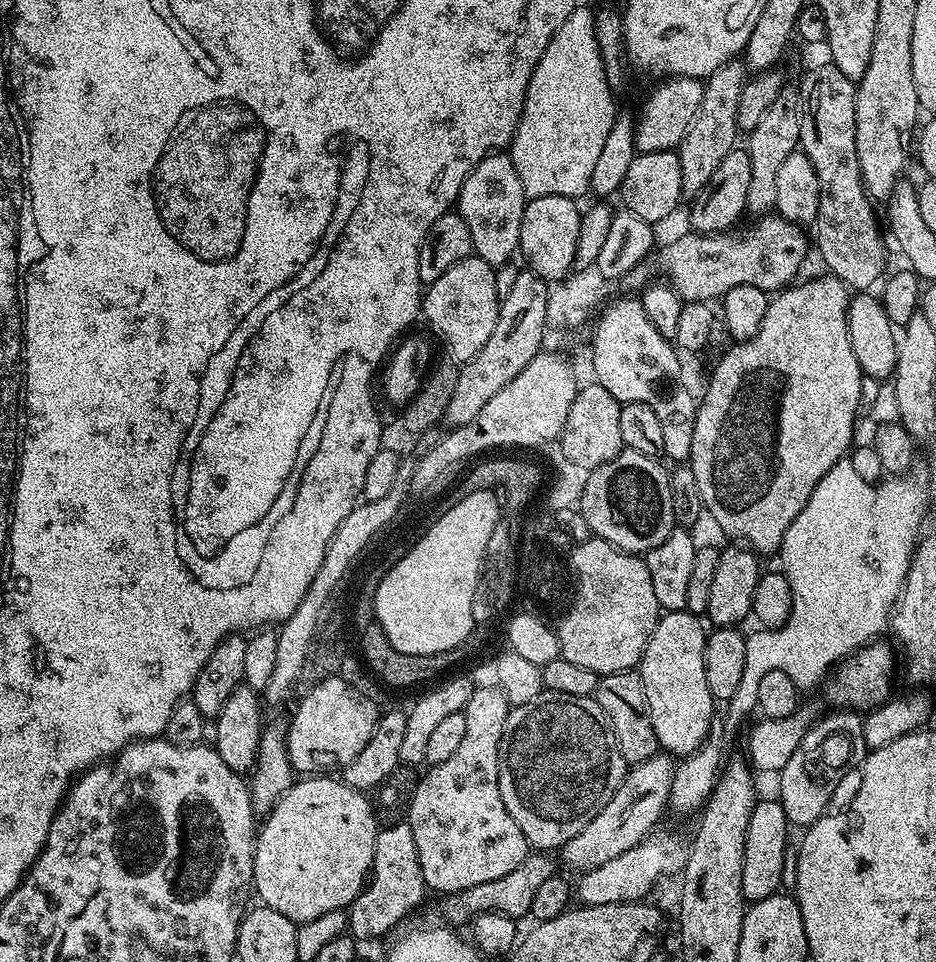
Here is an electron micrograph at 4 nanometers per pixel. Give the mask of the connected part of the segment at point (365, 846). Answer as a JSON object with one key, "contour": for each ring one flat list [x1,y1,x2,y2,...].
{"contour":[[316,774,311,778,300,778,293,783,292,787,287,788,277,804,274,805,272,811,263,817,261,826,254,836,254,851,252,853,252,882,254,885,255,895,260,895,259,903,263,907,270,910,278,910,278,914,286,914,286,918,290,918,297,924,305,924,310,922,310,918,319,918,321,914,330,914,330,910,338,910,339,908,347,909,356,901,356,895,363,890,366,881,369,879,372,870,372,859,374,858,374,846,376,845,376,834,378,831,378,821,374,811,374,804,371,799,368,800,363,791,358,788,352,788,349,784,345,784,343,779,336,778,328,774]]}

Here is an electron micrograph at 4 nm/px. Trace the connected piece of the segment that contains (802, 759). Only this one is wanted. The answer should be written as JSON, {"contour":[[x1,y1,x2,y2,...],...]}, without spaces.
{"contour":[[832,710,829,716,813,723,808,733,798,742,798,750,790,754,790,762,778,774,780,793,778,799,782,810,786,810,789,825,807,826,819,820,829,811,828,803,836,787,844,780,847,772,855,773,864,763,869,751,862,738,863,719,852,710]]}

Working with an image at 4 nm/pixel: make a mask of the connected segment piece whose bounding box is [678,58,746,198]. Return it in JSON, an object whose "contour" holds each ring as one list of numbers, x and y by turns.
{"contour":[[743,59,728,60,714,74,710,74,703,81,704,93,702,106,698,106,698,114,694,114,694,122,690,122,690,130,686,130,686,138,682,138,678,149,680,165,682,166,681,193,691,198,699,194,702,186,710,182,710,174,737,147,738,133,738,98,742,98,742,90,746,83,746,64]]}

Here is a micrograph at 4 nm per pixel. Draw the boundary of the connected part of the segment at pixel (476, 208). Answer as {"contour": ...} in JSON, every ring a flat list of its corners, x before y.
{"contour":[[507,151,493,152,482,158,466,178,460,191,458,211,470,229,473,253,491,268,503,269,503,264,517,255,525,203,522,178,518,178,518,170,514,170,514,162]]}

